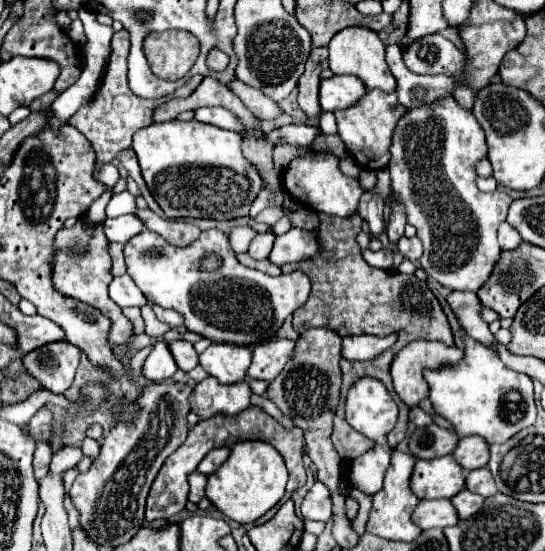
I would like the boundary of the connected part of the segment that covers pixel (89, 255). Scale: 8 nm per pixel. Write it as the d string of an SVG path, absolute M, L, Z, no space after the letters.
M103 224L93 226L93 238L89 240L87 248L83 252L73 252L73 248L63 248L57 252L55 260L55 272L53 272L53 284L57 284L57 290L65 292L65 296L73 296L85 304L93 304L99 308L105 316L111 318L113 328L109 332L111 344L127 344L133 336L133 324L123 314L123 310L109 298L109 284L111 284L111 256L109 256L109 240L103 234Z

